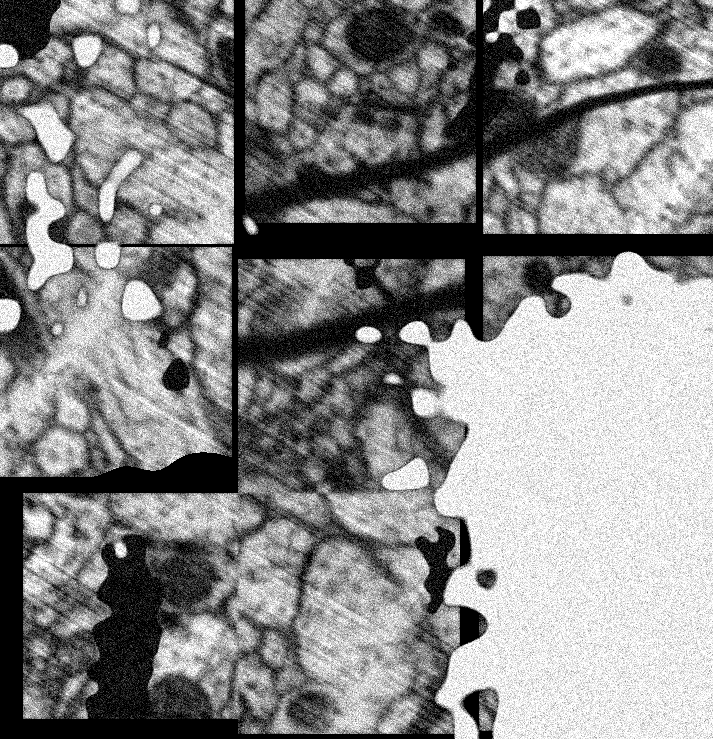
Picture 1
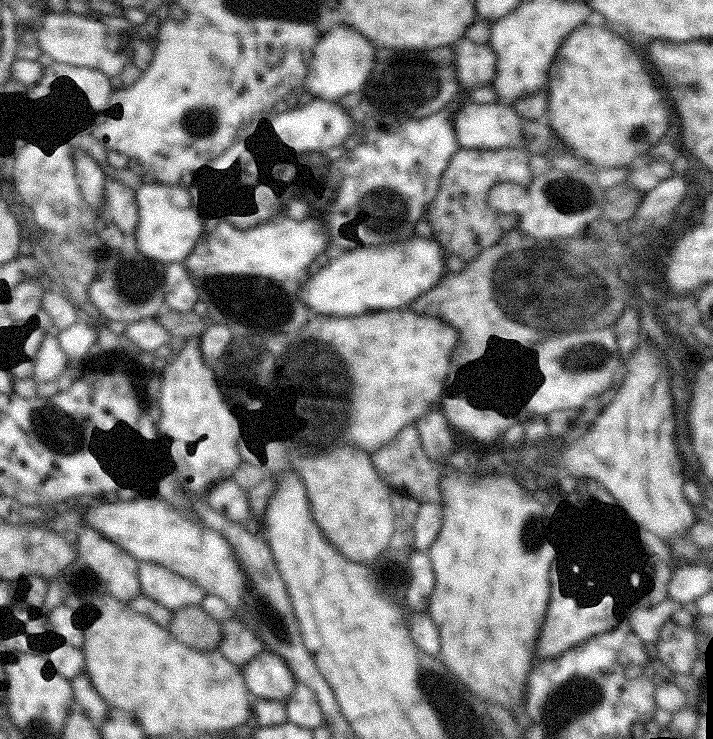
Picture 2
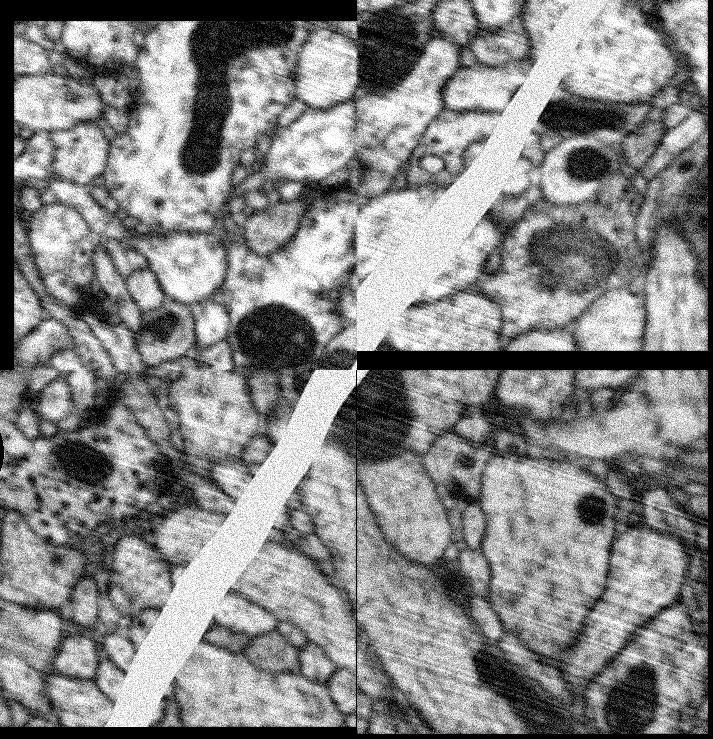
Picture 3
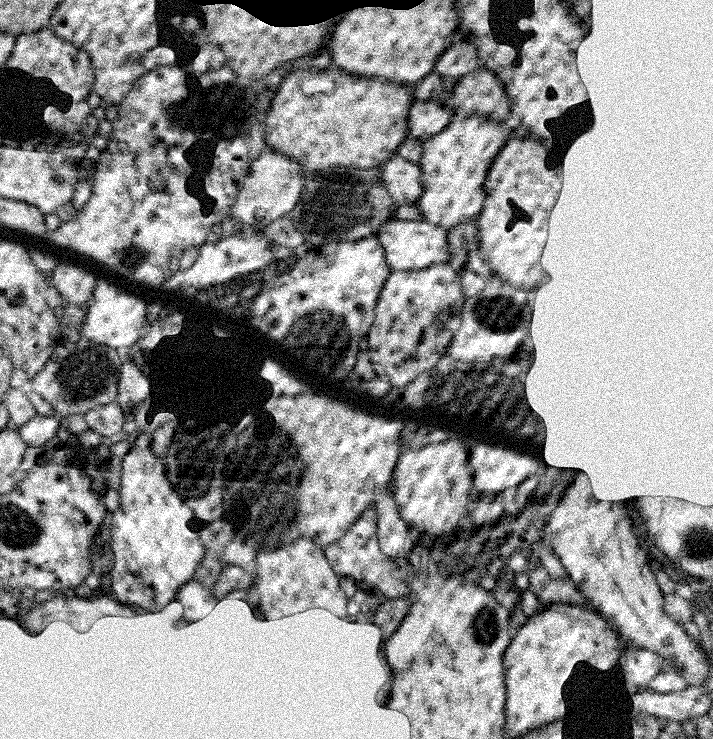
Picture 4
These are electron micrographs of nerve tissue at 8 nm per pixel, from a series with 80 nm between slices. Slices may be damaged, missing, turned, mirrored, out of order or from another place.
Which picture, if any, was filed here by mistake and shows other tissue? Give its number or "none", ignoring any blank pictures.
none

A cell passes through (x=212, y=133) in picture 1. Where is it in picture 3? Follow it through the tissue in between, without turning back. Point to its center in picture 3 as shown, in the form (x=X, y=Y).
(x=271, y=653)

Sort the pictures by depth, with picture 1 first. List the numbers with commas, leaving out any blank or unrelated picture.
1, 4, 2, 3

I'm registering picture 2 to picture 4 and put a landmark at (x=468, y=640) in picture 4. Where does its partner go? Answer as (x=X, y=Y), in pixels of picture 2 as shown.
(x=512, y=550)

